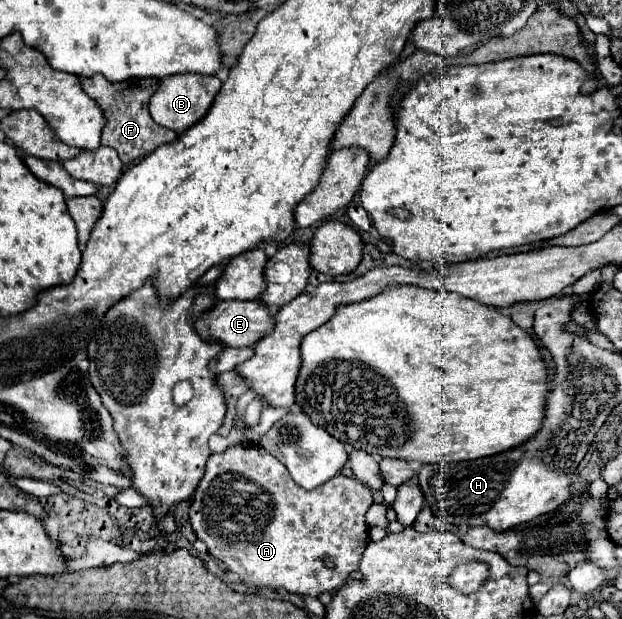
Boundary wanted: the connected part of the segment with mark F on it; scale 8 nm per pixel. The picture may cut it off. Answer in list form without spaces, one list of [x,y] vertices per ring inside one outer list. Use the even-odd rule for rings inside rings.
[[[92,76],[82,80],[82,90],[92,100],[98,102],[106,118],[106,126],[102,128],[102,146],[114,146],[114,150],[118,150],[120,160],[126,166],[148,156],[156,146],[174,142],[178,136],[168,128],[160,128],[148,112],[148,100],[156,92],[156,88],[158,88],[158,80],[154,78],[138,78],[138,84],[136,80],[124,80],[122,84],[120,82],[112,84],[104,76]]]

